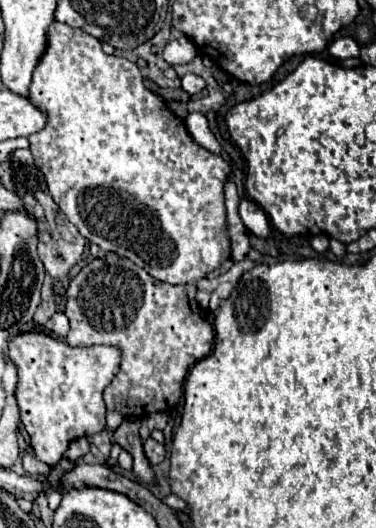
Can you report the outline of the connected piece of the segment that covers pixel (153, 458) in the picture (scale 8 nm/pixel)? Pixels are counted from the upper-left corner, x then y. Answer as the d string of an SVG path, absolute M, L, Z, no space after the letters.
M148 438L144 442L144 454L152 464L160 464L164 460L164 456L166 456L166 450L164 450L164 446L160 442L156 442L154 438Z

